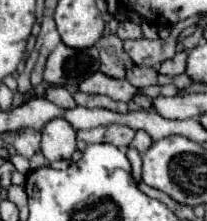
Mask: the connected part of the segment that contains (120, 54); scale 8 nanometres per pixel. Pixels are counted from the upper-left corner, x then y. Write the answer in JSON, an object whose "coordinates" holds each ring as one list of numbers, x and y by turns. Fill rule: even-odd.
{"coordinates":[[109,34,103,36,95,46,101,56,101,72,111,78,125,78,125,72,133,66,133,62,123,50,123,40,115,34]]}

